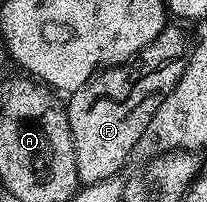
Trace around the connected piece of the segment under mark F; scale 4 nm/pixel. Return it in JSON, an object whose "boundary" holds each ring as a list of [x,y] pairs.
{"boundary":[[[166,27],[150,45],[140,49],[132,61],[98,72],[92,81],[87,82],[83,88],[76,89],[68,98],[67,112],[71,139],[75,143],[75,167],[78,182],[82,186],[94,185],[105,179],[116,177],[122,172],[120,169],[124,167],[125,160],[133,157],[133,149],[139,143],[147,123],[151,123],[151,115],[155,115],[159,103],[163,103],[163,99],[171,95],[175,83],[179,83],[190,48],[187,33],[185,37],[183,30]]]}

